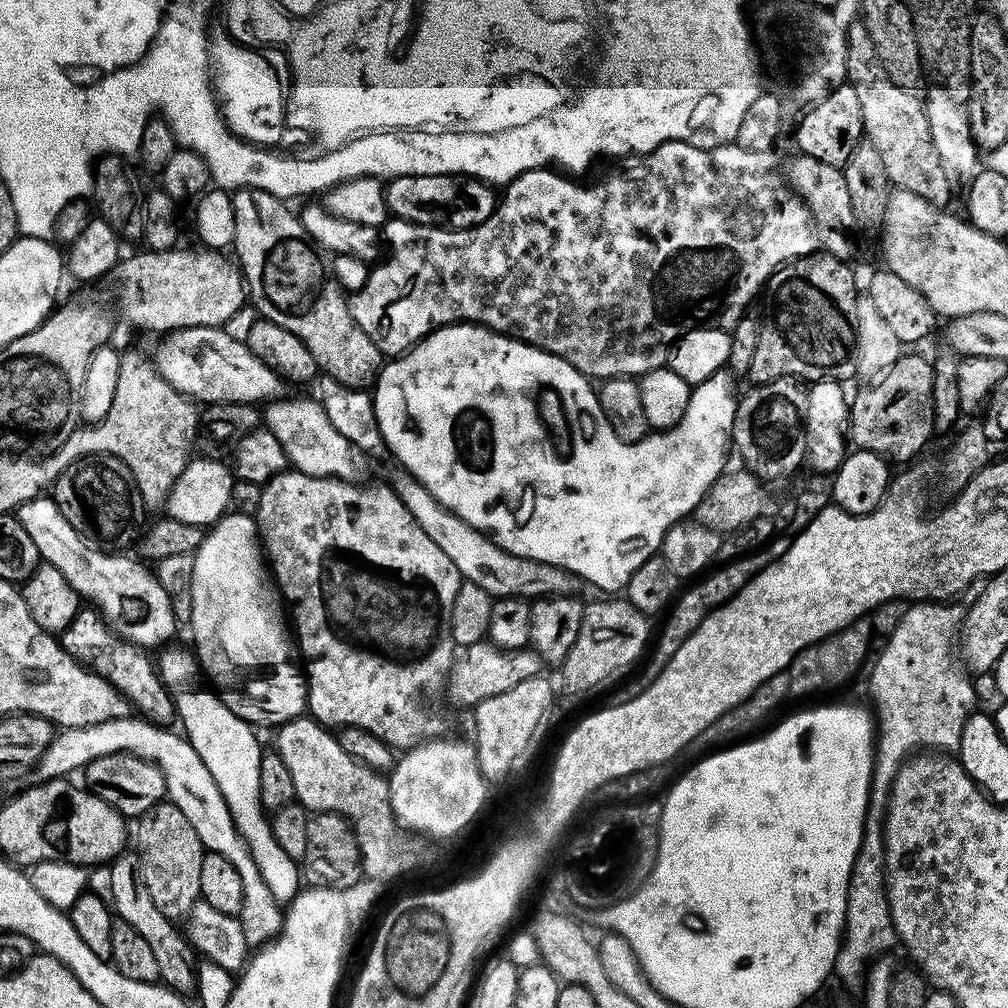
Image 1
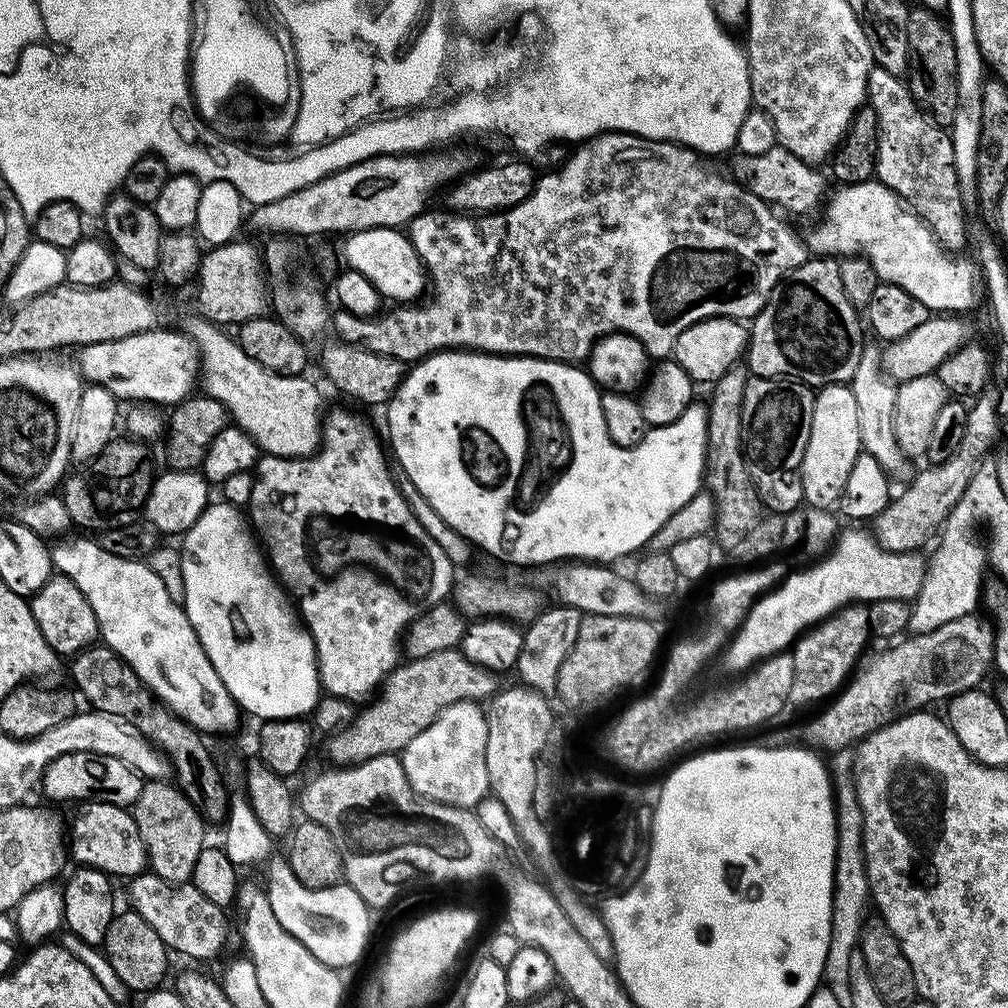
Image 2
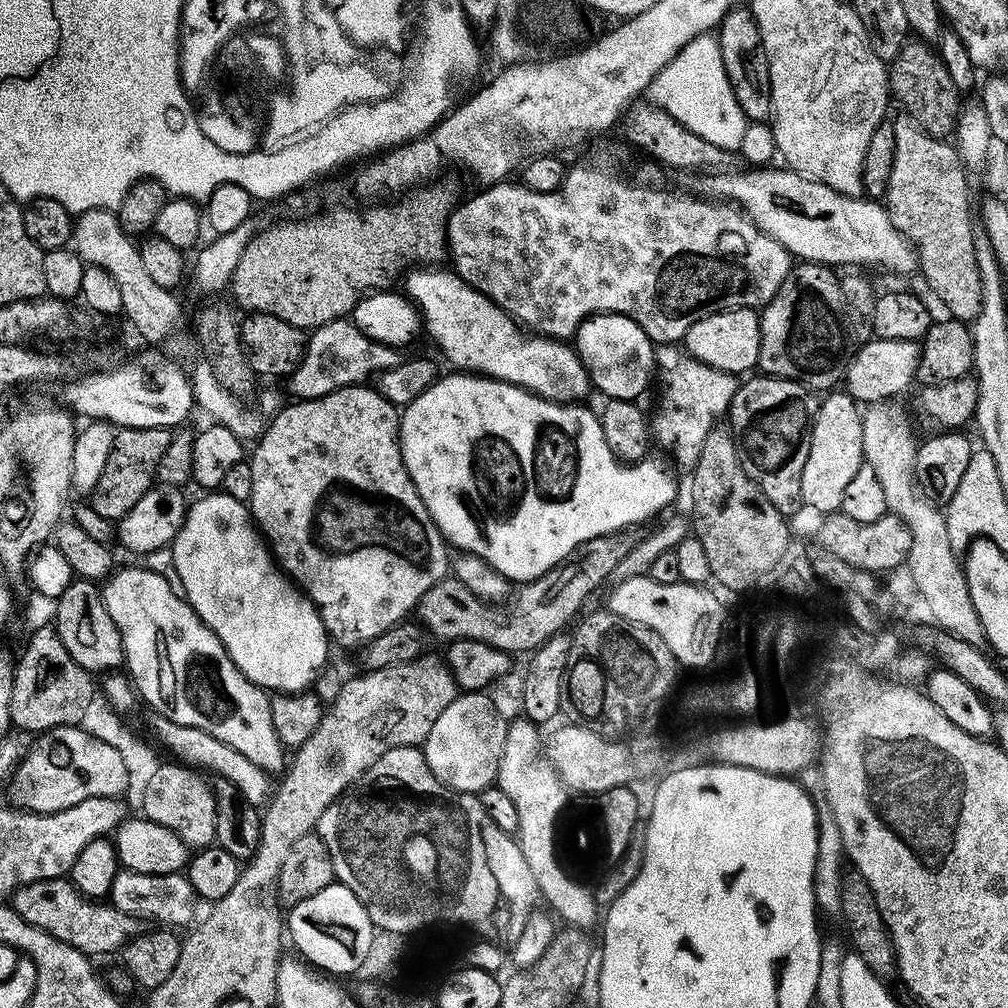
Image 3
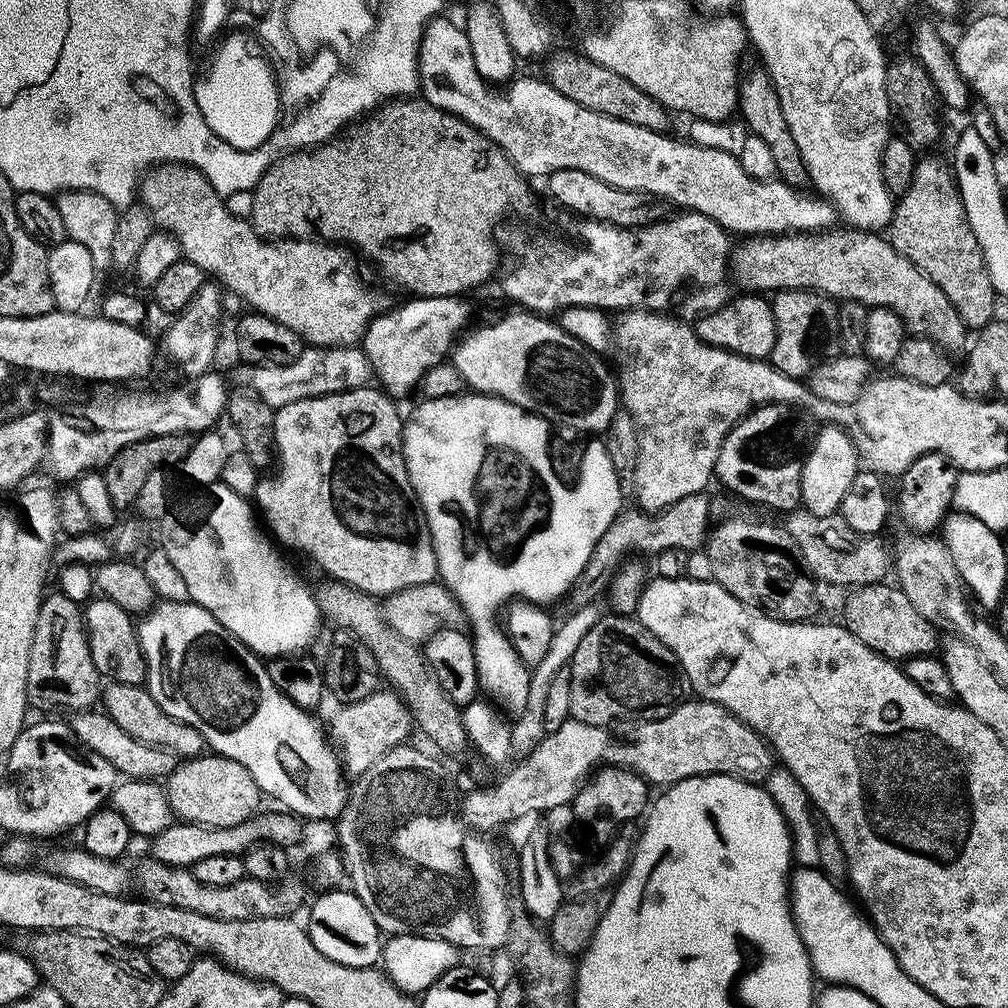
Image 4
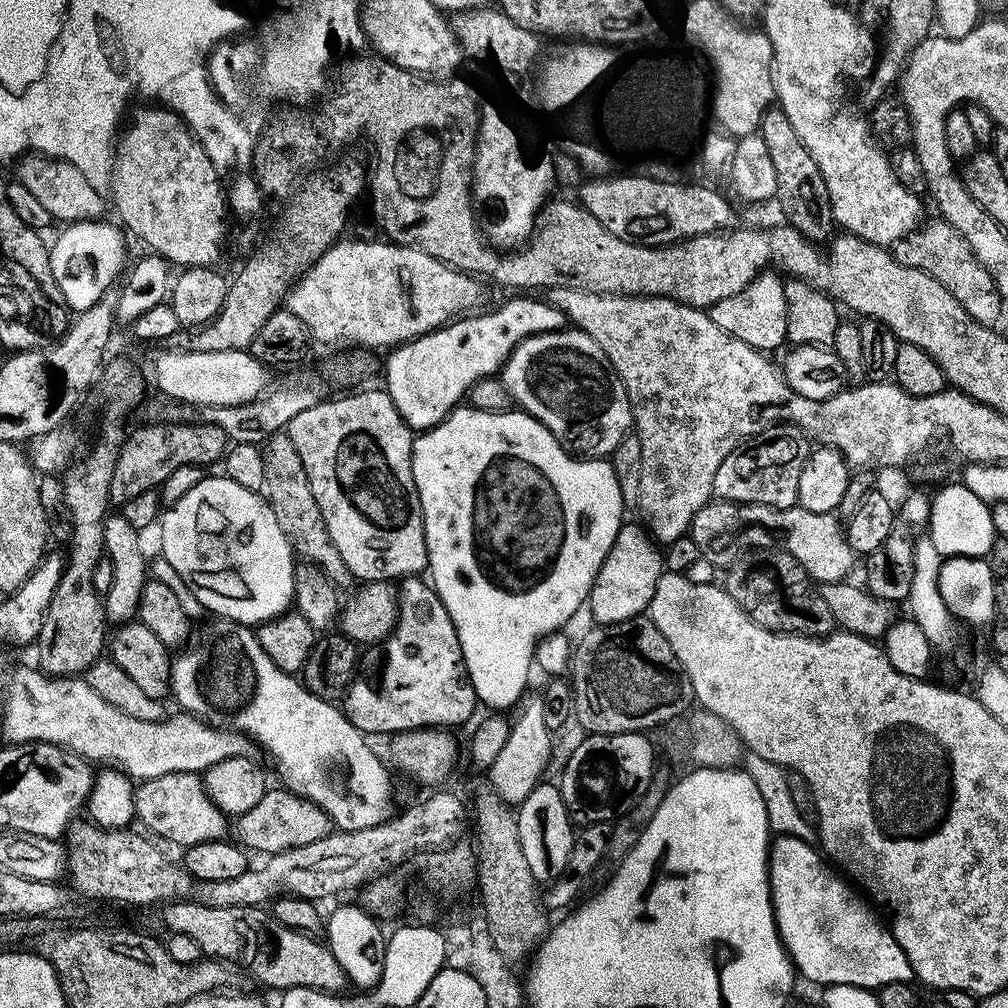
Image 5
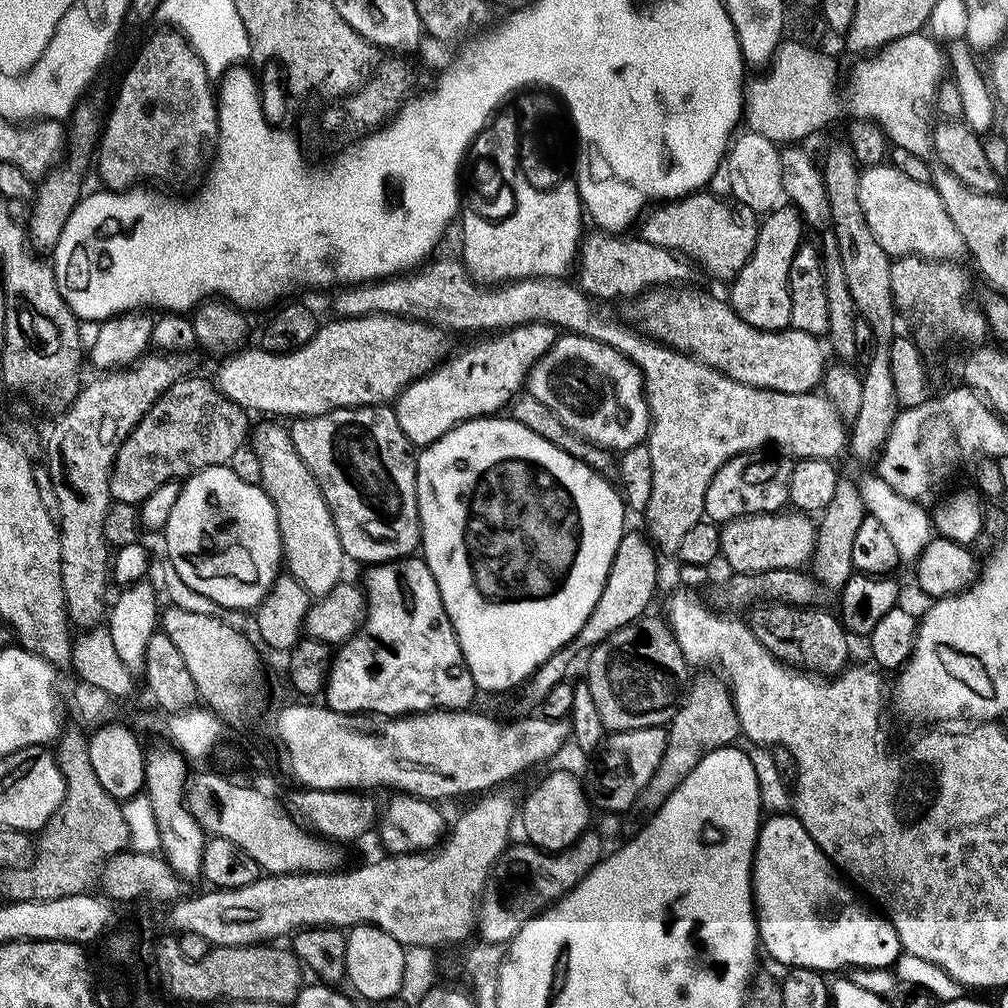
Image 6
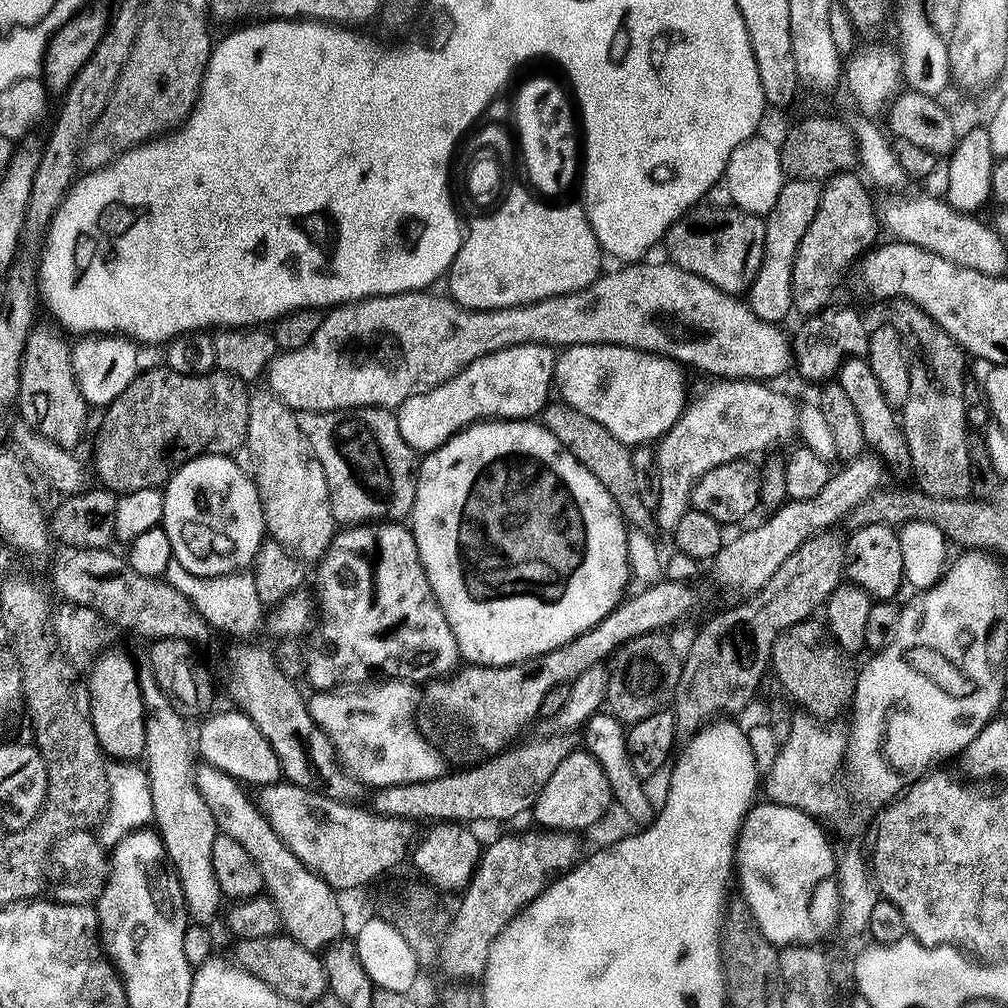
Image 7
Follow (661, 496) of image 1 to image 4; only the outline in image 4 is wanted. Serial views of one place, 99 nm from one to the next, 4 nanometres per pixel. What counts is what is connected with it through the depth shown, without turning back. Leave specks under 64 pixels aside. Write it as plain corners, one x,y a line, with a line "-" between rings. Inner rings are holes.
461,394
459,396
447,396
446,398
434,398
424,400
416,408
416,413
412,417
407,417
404,426
404,461
406,470
410,474
410,482
416,491
416,497
420,499
420,505
424,511
424,517
428,523
428,529
434,542
434,554
436,555
436,571
439,579
452,591
454,598
459,602
460,608
464,611
467,623
472,623
470,635
474,646
474,658
476,659
476,678
483,695
501,713
515,718
523,714
526,710
526,702
530,694
530,668
520,660
515,652
507,632
498,623
496,625
496,611
503,609
509,601
528,600
532,604
548,606
551,600
556,600
565,595
568,589
575,584
576,580
584,573
586,562
590,562
590,554
594,554
594,546
602,534
621,515
620,508
620,488
622,482
616,476
614,466
610,462
610,454
603,443
596,442
589,448
584,448
582,455
588,460
588,465
584,466
584,480
580,483
580,488
576,492
564,492
560,484
556,484
556,476
552,476
552,468
548,468
548,456
544,456
544,428
549,424
541,416
535,416
532,412
527,412
516,404
506,402
497,396
485,396
483,394

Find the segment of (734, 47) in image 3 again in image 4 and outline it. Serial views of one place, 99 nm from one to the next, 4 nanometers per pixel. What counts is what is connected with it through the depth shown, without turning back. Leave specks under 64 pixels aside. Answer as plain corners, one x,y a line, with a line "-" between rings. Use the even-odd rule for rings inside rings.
762,64
749,69
747,67
741,73
737,81
737,109
739,115
742,114
740,118
747,131
766,142
776,163
776,176
792,188
803,189
809,183
808,171
802,162
802,156
798,154
798,146
794,142
794,136
790,134
790,126
786,126
786,114
782,114
782,102
776,88

